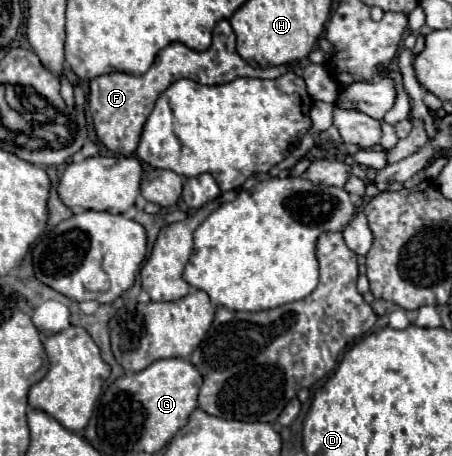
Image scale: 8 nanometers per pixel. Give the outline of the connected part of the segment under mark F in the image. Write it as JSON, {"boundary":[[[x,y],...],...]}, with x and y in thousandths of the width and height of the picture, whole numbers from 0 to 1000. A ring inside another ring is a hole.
{"boundary":[[[487,44],[469,70],[469,101],[451,114],[420,110],[416,101],[385,92],[358,105],[319,167],[292,167],[274,158],[248,158],[199,175],[195,232],[208,268],[212,303],[252,338],[292,338],[305,320],[305,303],[323,259],[332,254],[345,215],[363,202],[381,180],[398,171],[420,171],[442,184],[496,184],[518,171],[615,171],[637,158],[637,145],[602,145],[602,149],[558,149],[549,136],[531,127],[522,114],[518,66],[504,44]]]}

